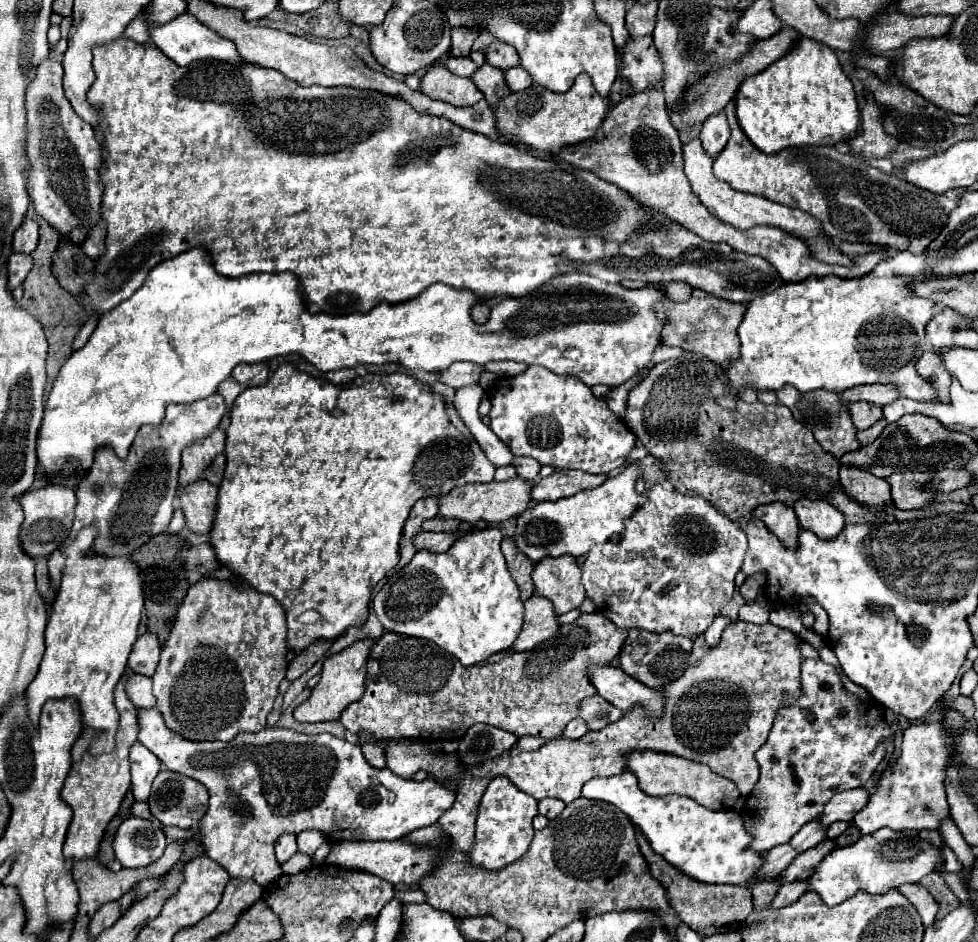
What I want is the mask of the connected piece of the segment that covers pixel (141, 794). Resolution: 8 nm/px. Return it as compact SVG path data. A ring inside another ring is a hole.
M140 742L130 750L130 772L132 772L132 794L136 802L146 802L150 796L152 780L160 772L160 760Z

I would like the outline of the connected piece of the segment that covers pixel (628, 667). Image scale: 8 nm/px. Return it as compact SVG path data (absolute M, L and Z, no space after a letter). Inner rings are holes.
M632 628L620 650L620 668L632 678L636 678L638 682L642 682L644 686L658 690L664 684L676 680L690 666L690 654L692 654L692 640L686 636L674 636L672 632L650 634L650 632Z

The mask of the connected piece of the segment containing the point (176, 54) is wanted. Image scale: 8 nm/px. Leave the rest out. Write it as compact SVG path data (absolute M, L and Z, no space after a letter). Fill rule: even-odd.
M184 12L176 18L172 18L170 22L166 24L156 24L156 22L150 22L148 24L148 32L150 32L150 38L154 40L154 44L168 56L172 58L178 66L188 66L190 62L194 60L226 60L226 62L242 62L238 52L236 52L236 46L218 36L214 30L206 28L202 22L198 22L190 12Z

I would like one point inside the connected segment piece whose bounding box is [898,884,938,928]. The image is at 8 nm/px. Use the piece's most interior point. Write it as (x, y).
(926, 905)

